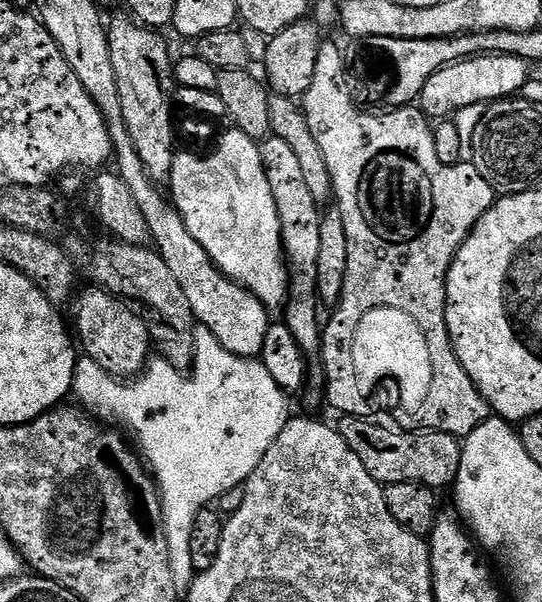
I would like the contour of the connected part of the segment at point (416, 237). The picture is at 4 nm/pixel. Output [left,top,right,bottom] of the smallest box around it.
[303,42,495,437]

